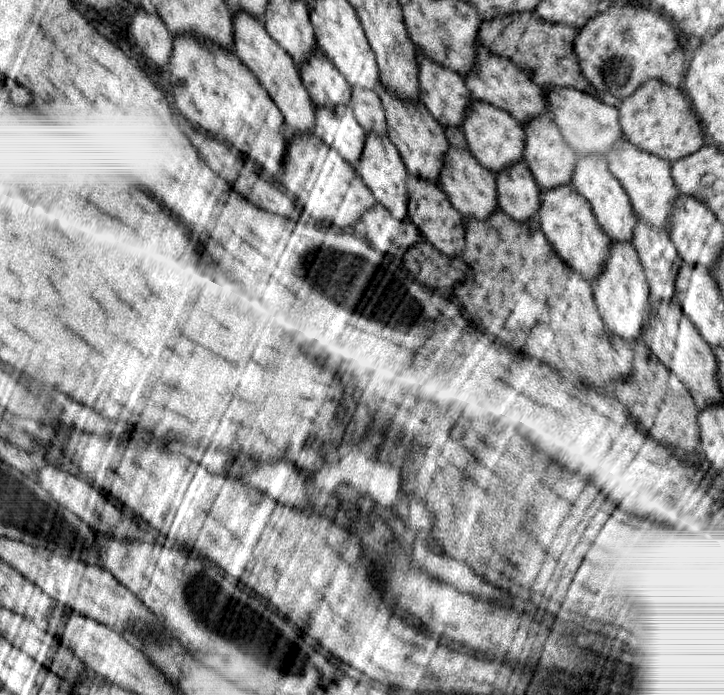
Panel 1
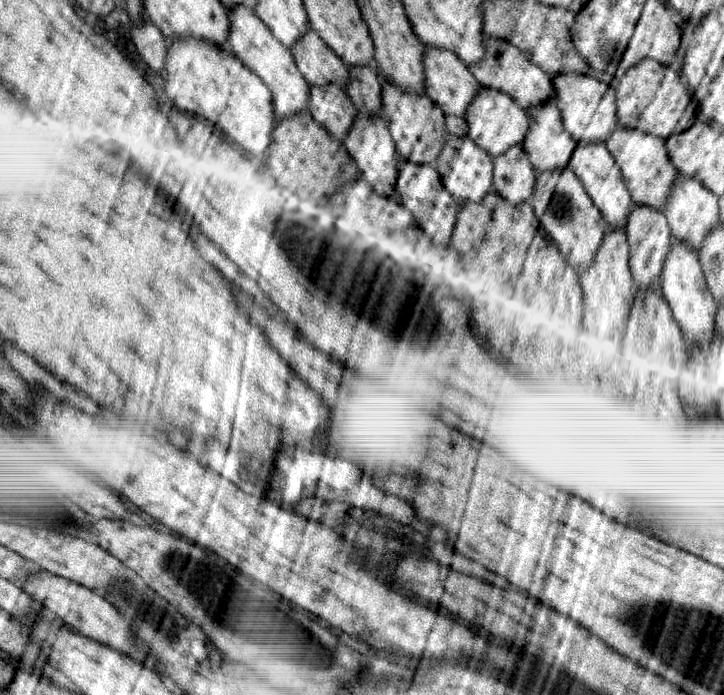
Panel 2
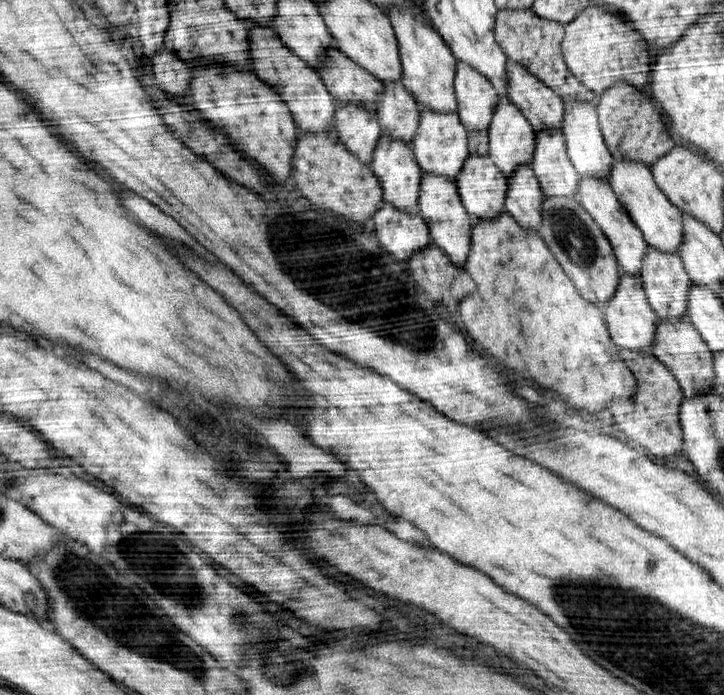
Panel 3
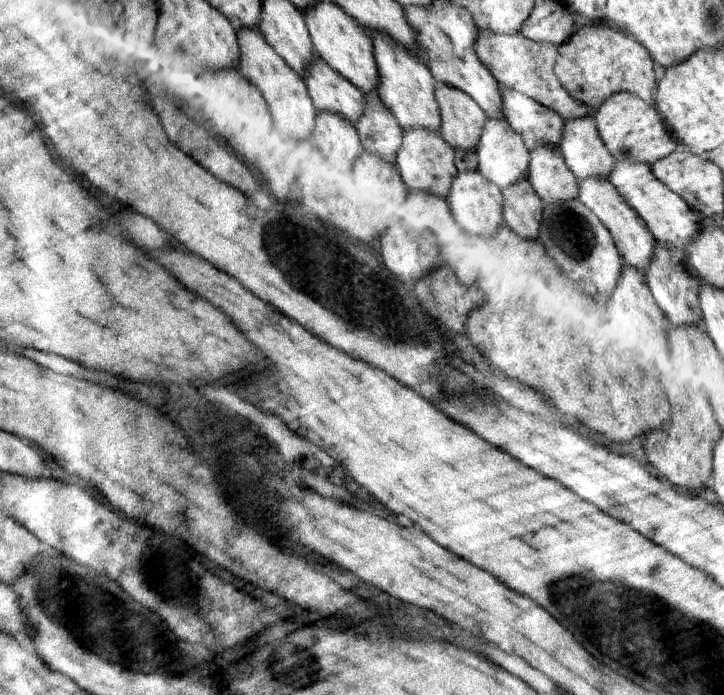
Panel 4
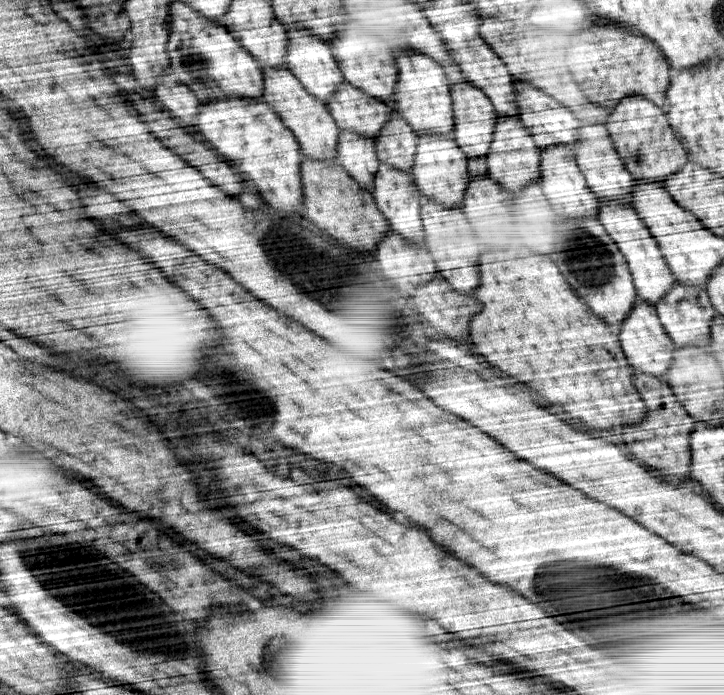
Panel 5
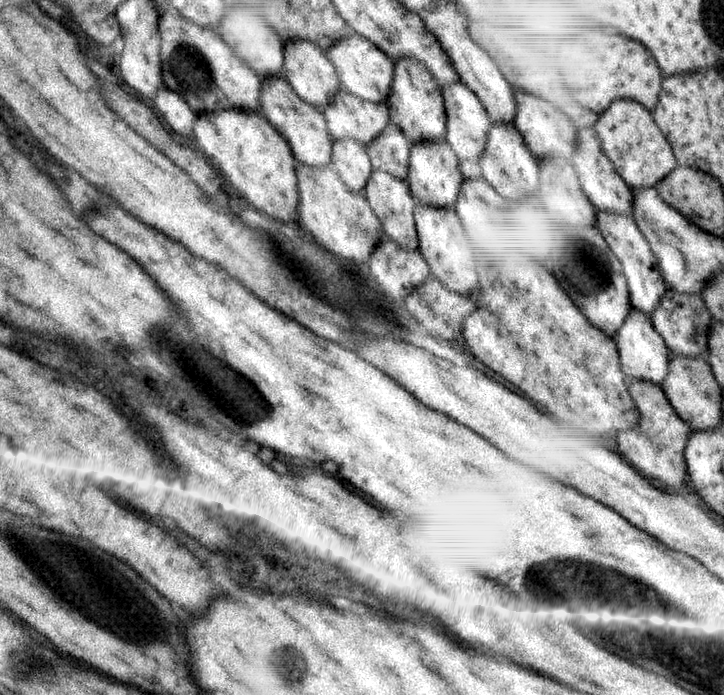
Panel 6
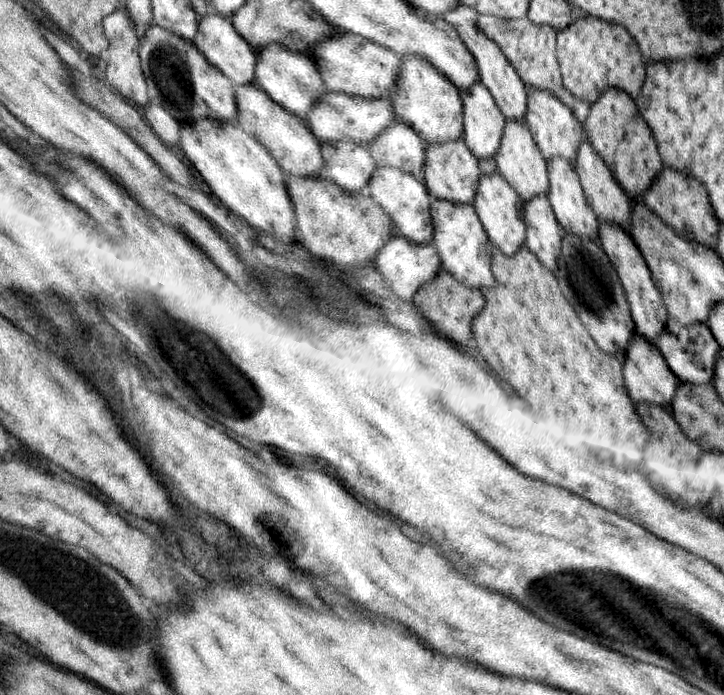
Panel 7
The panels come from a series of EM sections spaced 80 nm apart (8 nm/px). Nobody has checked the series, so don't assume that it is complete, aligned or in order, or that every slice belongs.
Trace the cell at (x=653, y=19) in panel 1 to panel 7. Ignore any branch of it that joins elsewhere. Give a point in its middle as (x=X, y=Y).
(x=591, y=55)

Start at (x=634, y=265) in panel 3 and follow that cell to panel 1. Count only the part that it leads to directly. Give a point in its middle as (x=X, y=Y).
(x=612, y=208)

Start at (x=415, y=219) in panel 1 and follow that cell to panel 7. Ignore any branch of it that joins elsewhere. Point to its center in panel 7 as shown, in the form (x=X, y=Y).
(x=467, y=252)

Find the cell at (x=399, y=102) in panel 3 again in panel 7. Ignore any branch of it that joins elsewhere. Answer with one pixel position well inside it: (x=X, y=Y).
(x=400, y=149)

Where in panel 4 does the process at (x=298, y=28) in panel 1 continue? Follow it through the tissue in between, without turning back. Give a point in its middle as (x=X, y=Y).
(x=283, y=26)

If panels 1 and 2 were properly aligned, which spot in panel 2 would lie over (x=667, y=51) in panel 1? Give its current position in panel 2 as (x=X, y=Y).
(x=665, y=24)

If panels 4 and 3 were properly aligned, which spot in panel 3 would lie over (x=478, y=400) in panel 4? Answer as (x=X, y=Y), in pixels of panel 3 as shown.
(x=482, y=403)

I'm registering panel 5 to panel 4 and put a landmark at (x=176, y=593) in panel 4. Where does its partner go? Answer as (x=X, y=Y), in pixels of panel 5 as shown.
(x=176, y=578)

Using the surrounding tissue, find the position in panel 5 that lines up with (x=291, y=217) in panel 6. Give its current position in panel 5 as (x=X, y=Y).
(x=298, y=219)

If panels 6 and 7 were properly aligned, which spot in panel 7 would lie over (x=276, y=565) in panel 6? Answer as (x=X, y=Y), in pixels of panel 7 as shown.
(x=270, y=578)

